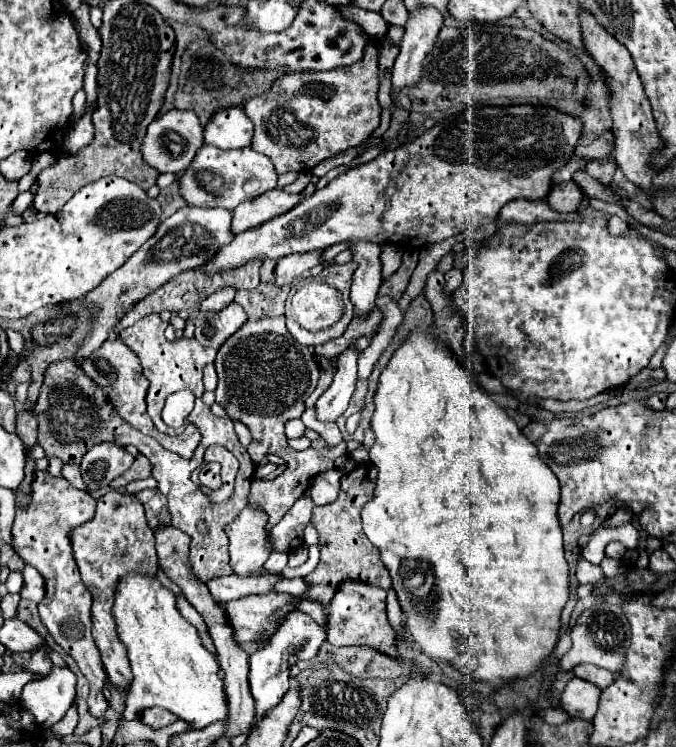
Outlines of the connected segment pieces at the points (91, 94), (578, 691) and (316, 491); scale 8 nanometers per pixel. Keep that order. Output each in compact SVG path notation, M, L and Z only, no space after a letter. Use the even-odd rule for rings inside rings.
M87 63L85 67L85 85L83 85L85 93L87 93L87 101L95 101L97 97L97 65L95 63Z
M573 677L569 685L565 687L561 695L561 707L577 719L587 719L591 721L593 715L597 713L597 703L601 697L601 689L593 683L587 683L583 679Z
M337 469L319 473L311 487L312 500L316 506L332 503L337 499L339 492L339 477L343 473Z

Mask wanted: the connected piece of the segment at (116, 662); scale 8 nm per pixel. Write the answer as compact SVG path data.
M119 491L105 493L97 501L97 511L93 521L87 521L87 525L75 529L71 541L73 541L75 561L81 571L81 579L93 595L93 639L95 645L99 647L101 661L107 671L107 679L111 685L127 691L133 681L133 673L129 667L127 649L117 637L117 627L111 609L115 601L117 583L123 577L127 577L129 573L143 573L149 577L157 575L155 537L151 527L147 525L143 503L129 493L119 493Z

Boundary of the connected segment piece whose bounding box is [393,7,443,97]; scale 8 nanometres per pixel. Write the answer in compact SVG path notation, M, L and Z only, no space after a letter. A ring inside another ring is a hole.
M421 7L409 11L409 19L403 25L405 35L401 41L401 53L397 55L393 67L393 97L397 97L399 89L415 85L419 81L423 57L433 49L441 27L443 15L437 9Z

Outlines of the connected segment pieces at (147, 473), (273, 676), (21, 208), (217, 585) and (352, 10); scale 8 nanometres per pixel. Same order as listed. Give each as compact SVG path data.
M137 455L135 457L135 463L131 465L131 469L127 469L127 473L123 473L121 477L117 477L111 487L113 489L121 489L125 485L129 485L131 481L137 481L137 479L147 479L151 477L151 463L145 455Z
M291 611L287 613L277 631L269 637L269 641L265 643L265 647L257 649L253 655L251 655L251 667L249 667L249 689L251 689L251 695L255 699L255 717L253 717L253 723L251 723L251 729L275 707L279 705L281 697L287 693L289 689L289 669L291 665L295 665L297 661L301 659L313 659L321 647L321 643L325 641L325 629L321 625L317 625L309 615L301 613L301 611Z
M29 190L20 193L12 204L12 213L21 215L33 203L34 198L35 194L32 194Z
M267 575L267 577L215 577L207 583L211 595L219 601L229 601L229 599L239 599L243 595L251 595L251 593L271 593L273 585L279 581L281 577L277 575Z
M339 6L338 9L345 19L355 21L355 23L361 25L370 37L382 38L388 31L389 25L380 12L367 11L355 6Z

